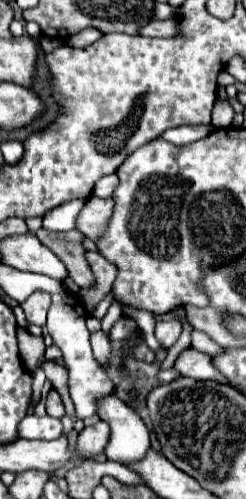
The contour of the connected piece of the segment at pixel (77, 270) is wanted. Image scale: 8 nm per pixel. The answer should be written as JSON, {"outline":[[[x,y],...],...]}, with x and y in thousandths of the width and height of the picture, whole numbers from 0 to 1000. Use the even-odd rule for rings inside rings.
{"outline":[[[163,457],[146,465],[146,473],[179,485],[179,493],[195,493],[268,533],[285,557],[325,573],[325,577],[358,577],[366,569],[382,569],[382,553],[366,545],[366,533],[341,517],[341,497],[325,489],[333,469],[317,461],[285,461],[285,465],[203,465]]]}

